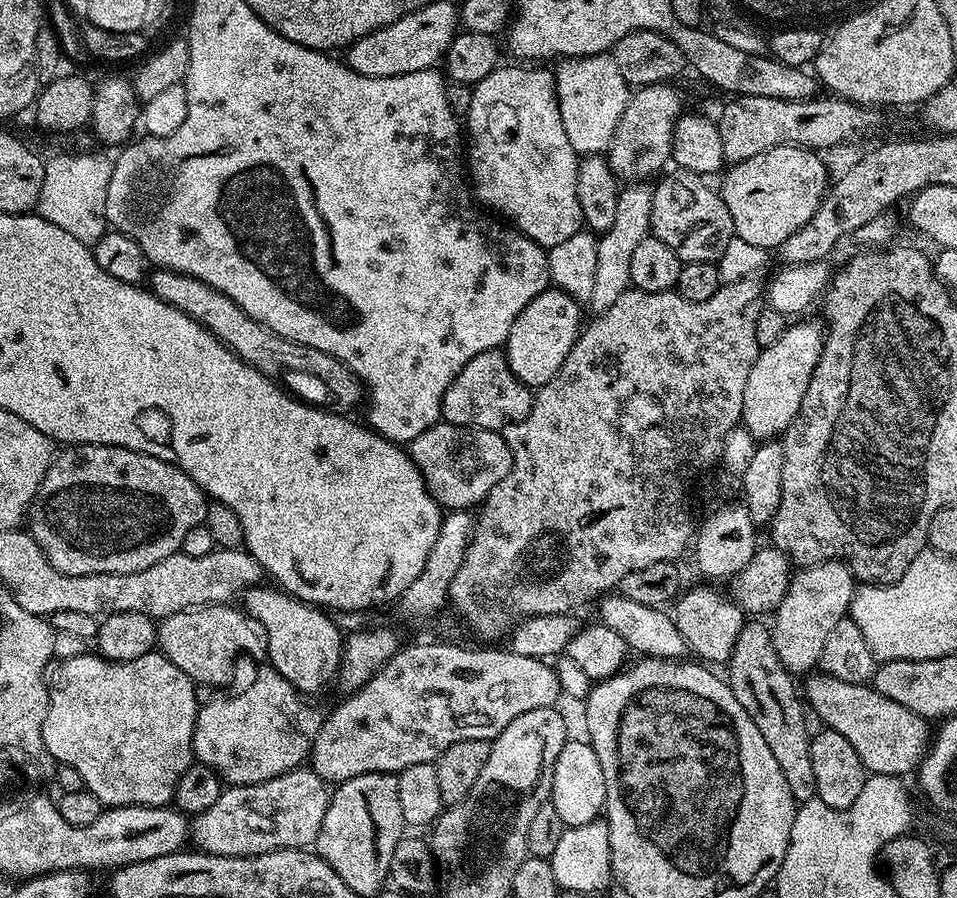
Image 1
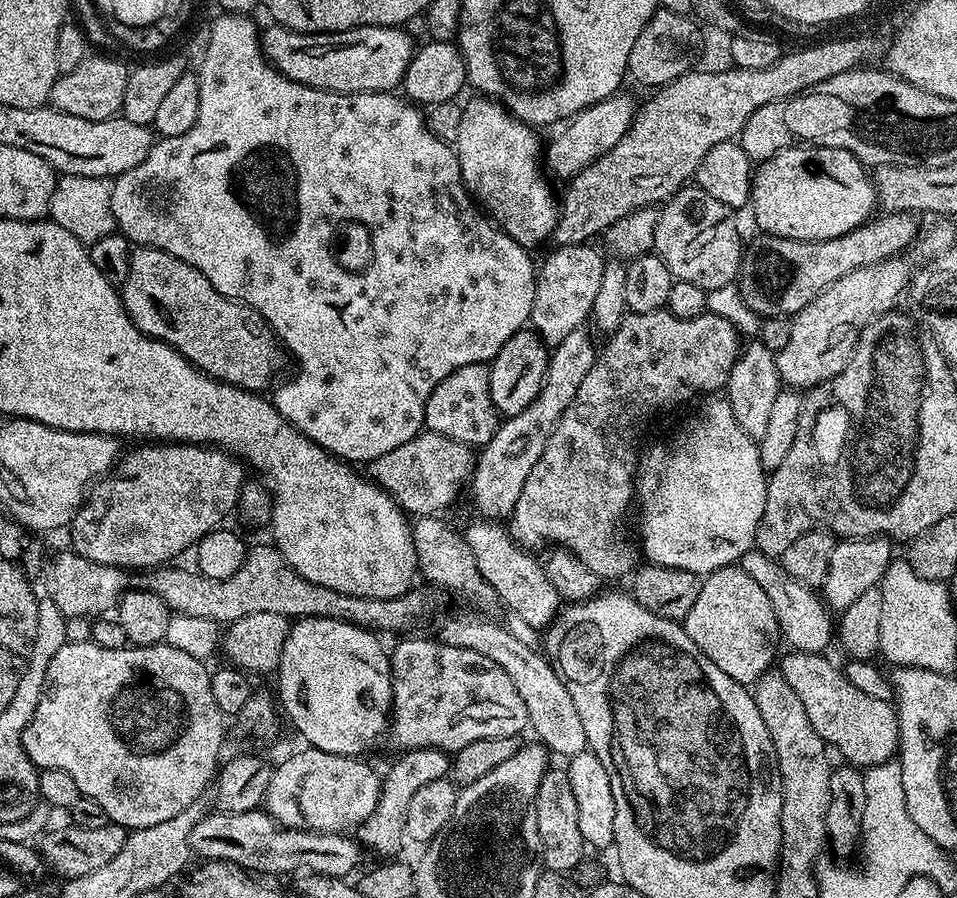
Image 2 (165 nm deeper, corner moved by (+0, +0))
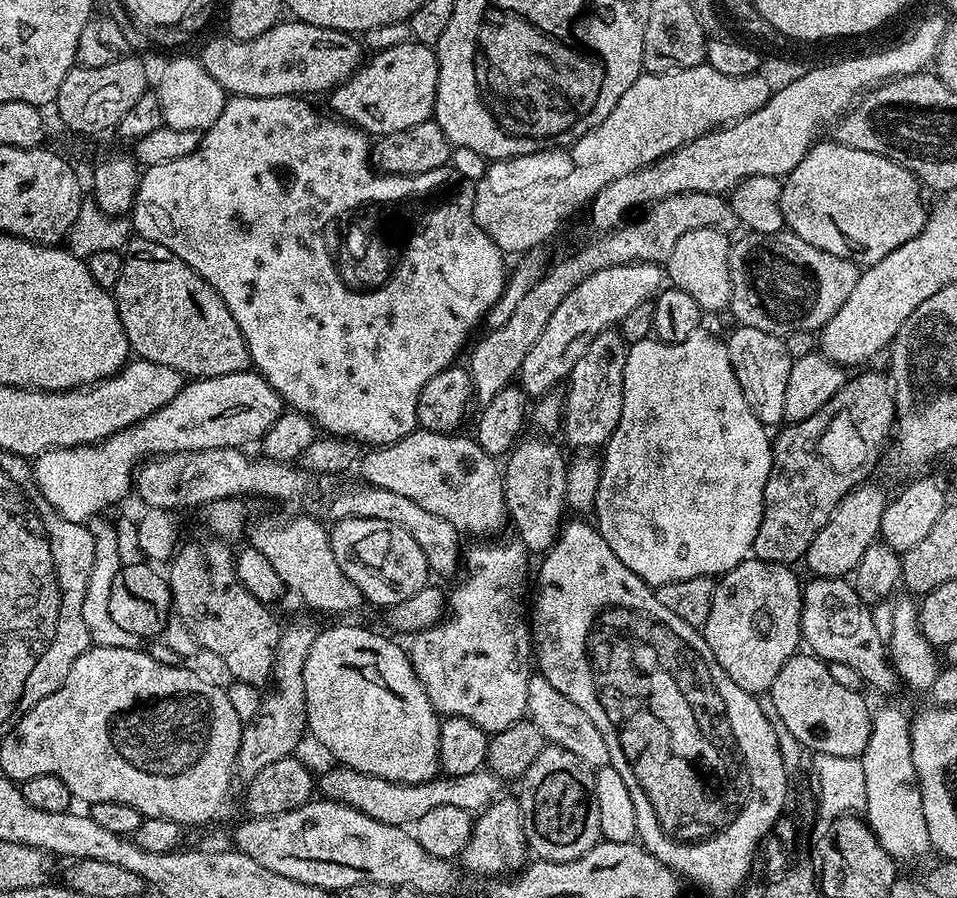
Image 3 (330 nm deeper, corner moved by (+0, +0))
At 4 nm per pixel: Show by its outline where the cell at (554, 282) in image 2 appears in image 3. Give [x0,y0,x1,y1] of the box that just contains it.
[518,264,665,398]

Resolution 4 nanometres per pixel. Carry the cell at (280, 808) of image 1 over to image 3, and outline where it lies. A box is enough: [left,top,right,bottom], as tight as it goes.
[318,766,502,826]

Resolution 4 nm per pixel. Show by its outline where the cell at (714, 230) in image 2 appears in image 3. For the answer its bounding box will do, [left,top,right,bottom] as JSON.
[666,228,732,313]

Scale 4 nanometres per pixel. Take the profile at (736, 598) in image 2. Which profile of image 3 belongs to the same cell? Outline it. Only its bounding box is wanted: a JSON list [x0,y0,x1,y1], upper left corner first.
[702,558,804,693]

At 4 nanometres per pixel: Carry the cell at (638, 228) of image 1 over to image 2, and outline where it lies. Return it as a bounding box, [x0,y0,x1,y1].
[470,327,598,517]

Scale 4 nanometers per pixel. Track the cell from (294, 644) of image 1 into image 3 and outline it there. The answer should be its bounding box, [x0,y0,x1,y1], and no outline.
[302,624,440,784]

